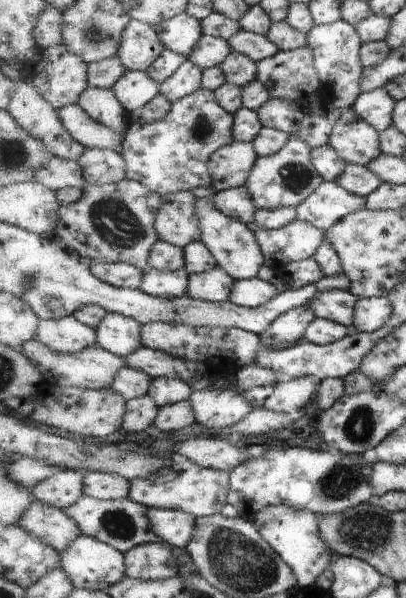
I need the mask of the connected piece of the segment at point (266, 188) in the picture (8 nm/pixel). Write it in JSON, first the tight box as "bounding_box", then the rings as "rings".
{"bounding_box":[246,131,325,210],"rings":[[[298,131],[291,135],[290,143],[280,153],[261,157],[256,162],[246,187],[253,195],[258,210],[279,210],[299,208],[324,182],[325,179],[314,165],[313,149]]]}

